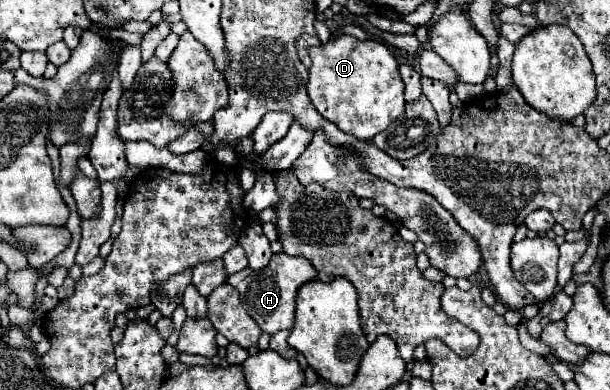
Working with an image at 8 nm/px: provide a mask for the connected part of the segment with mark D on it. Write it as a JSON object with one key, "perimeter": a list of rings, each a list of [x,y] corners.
{"perimeter":[[[341,35],[319,47],[311,47],[309,55],[313,61],[307,83],[309,99],[315,109],[343,133],[351,133],[359,141],[373,141],[377,133],[403,115],[403,81],[399,75],[399,65],[387,45]]]}

